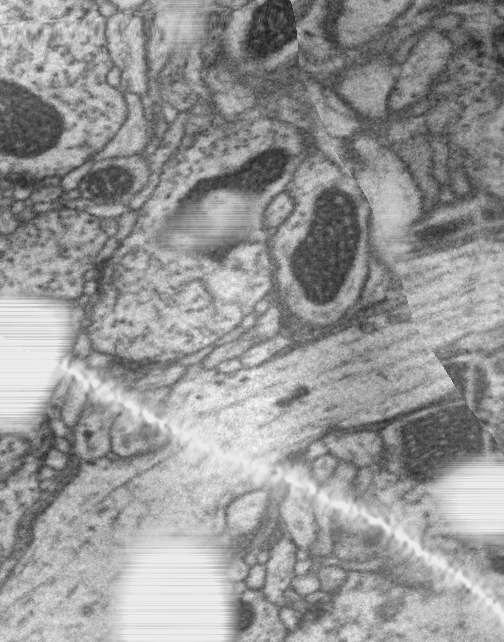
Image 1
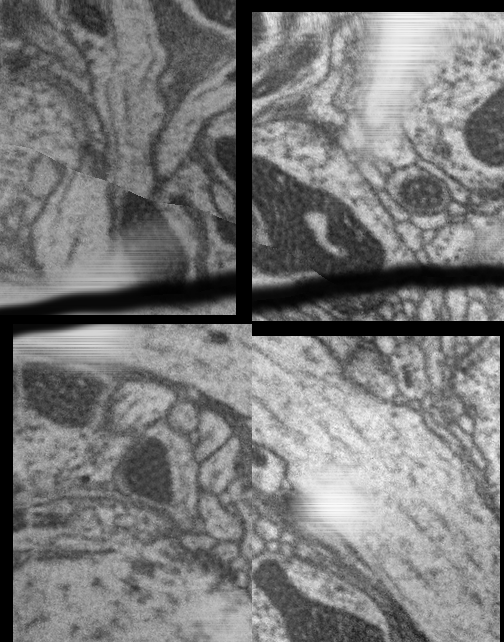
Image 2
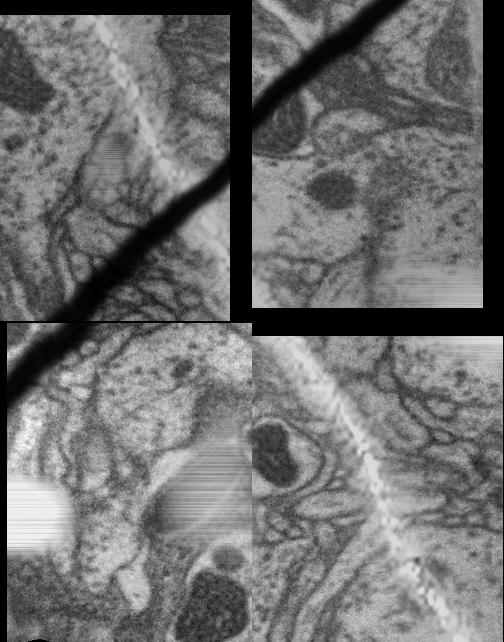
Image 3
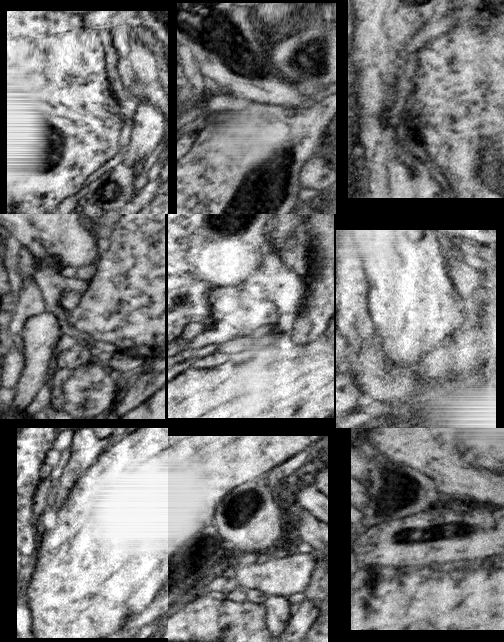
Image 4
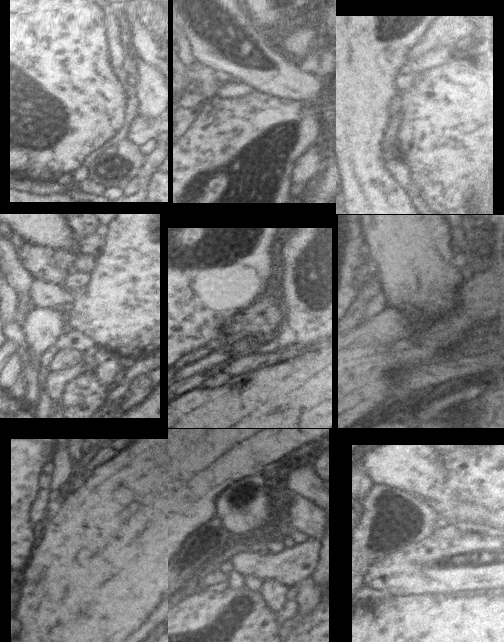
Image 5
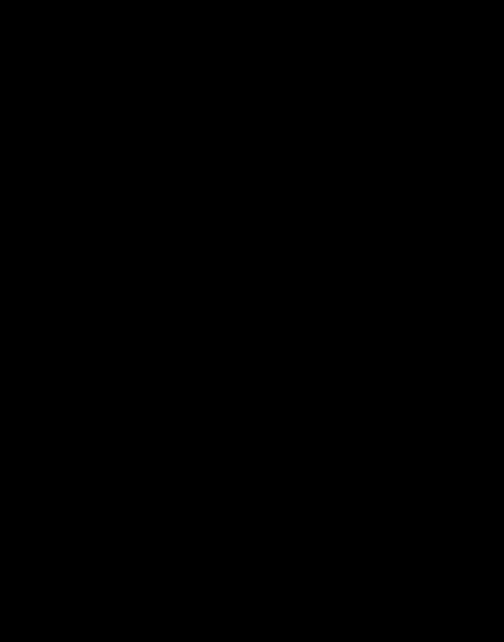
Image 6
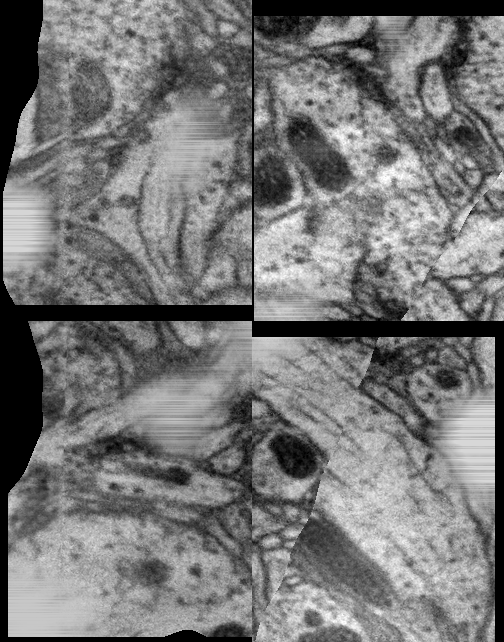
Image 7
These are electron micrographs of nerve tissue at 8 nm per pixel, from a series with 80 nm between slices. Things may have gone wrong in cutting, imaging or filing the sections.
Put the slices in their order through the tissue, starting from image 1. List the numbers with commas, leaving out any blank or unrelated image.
1, 2, 5, 4, 7, 3

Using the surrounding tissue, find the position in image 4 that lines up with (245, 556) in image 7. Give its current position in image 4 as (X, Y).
(305, 635)

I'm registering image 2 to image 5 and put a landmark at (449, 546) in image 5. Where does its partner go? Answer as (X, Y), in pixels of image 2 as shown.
(95, 505)

